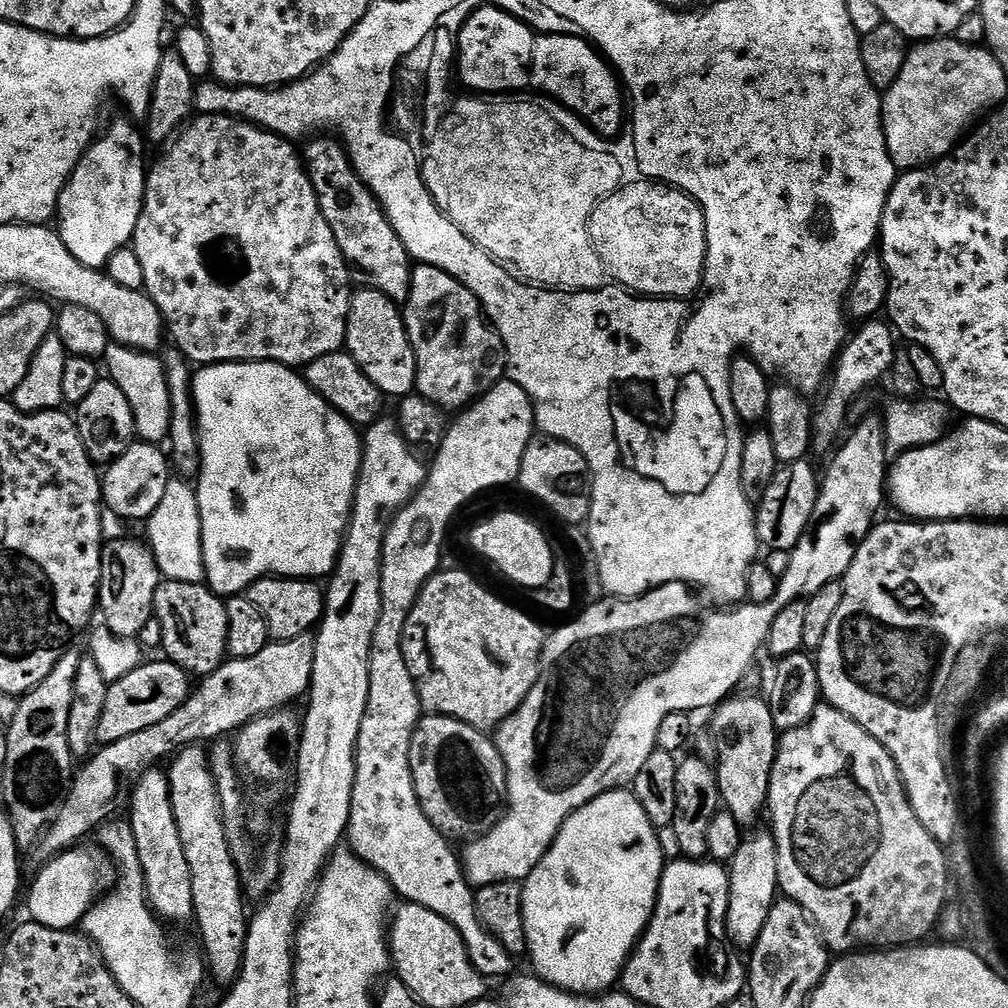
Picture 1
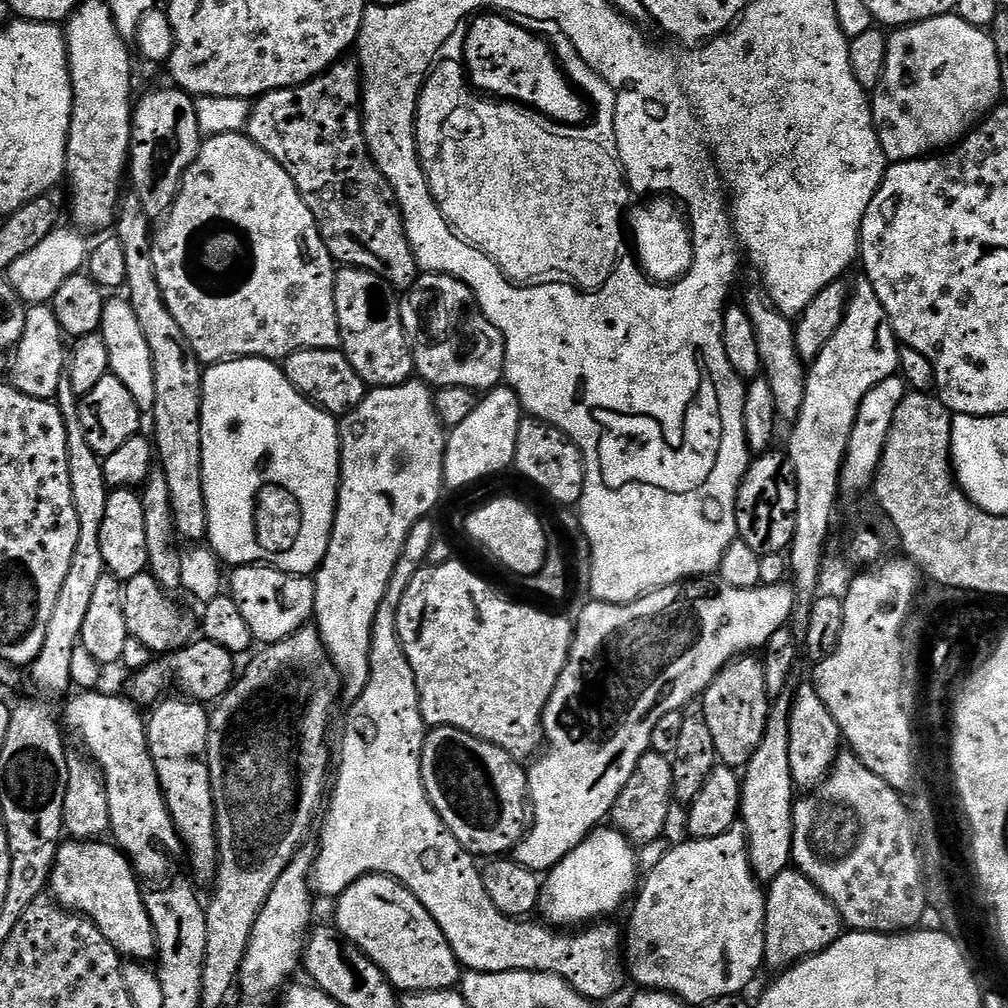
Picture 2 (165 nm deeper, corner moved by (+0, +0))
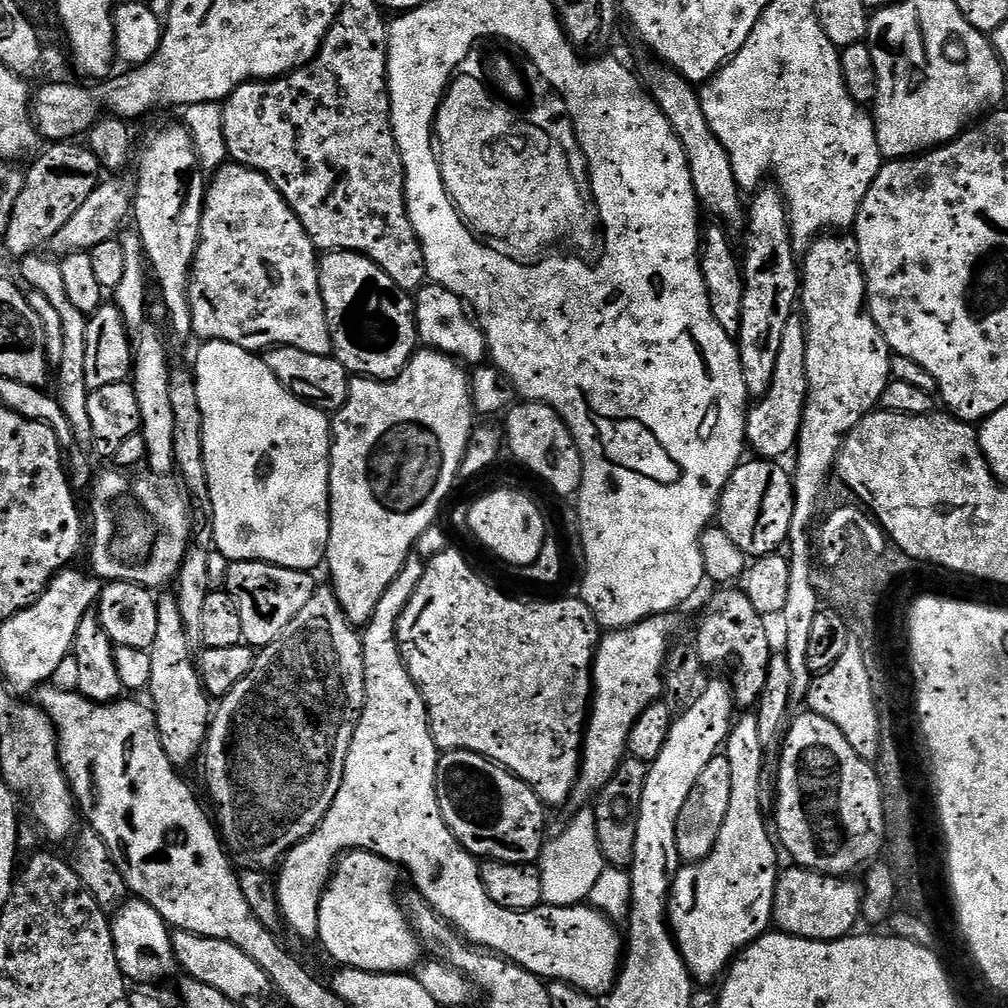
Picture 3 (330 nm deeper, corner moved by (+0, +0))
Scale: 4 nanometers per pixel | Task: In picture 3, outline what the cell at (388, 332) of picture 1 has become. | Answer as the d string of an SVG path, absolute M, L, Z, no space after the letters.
M326 252L319 257L320 293L326 306L332 351L338 362L356 378L387 382L398 378L418 351L416 306L413 297L399 286L370 258L359 252Z

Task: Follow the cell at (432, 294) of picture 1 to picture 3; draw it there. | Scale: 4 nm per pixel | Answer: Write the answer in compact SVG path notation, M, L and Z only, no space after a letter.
M428 282L415 293L416 335L425 349L433 352L444 352L453 360L464 366L479 366L485 363L488 356L488 343L479 323L470 315L460 297L450 290Z

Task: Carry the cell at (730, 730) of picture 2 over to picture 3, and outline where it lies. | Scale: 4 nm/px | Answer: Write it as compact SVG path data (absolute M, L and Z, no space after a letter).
M724 586L708 600L704 617L696 628L694 647L697 657L705 669L717 668L721 677L730 681L734 704L737 709L748 710L759 701L762 686L766 686L766 670L774 651L768 641L765 617L746 598L743 590L736 586Z

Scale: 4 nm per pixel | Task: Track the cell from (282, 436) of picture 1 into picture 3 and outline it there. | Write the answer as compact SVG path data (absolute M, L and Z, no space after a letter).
M210 340L201 343L196 352L196 389L198 390L198 406L204 409L204 445L202 454L206 462L206 478L208 479L208 503L212 516L212 536L216 539L216 548L225 556L225 561L260 560L263 564L277 564L283 568L293 568L299 572L312 572L323 565L328 551L330 538L330 458L332 456L332 420L329 413L310 406L306 401L290 394L270 374L270 366L255 352L247 352L242 346L234 346L230 342Z

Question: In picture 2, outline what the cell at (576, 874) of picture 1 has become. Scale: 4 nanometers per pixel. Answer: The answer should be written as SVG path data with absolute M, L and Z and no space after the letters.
M615 828L595 829L547 873L540 889L539 915L544 915L543 919L552 926L580 926L611 917L608 915L618 911L624 899L637 891L636 852L633 844Z

